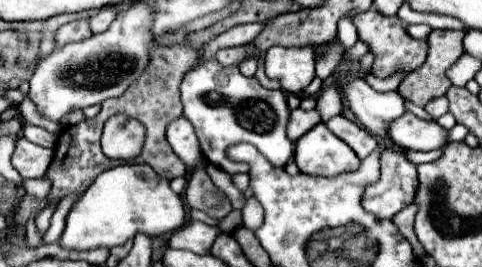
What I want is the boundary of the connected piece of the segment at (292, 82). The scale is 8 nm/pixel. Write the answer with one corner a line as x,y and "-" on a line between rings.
312,45
300,49
288,47
270,47
264,53
266,77
276,79
286,93
302,93
304,87
314,79
314,61
316,53

